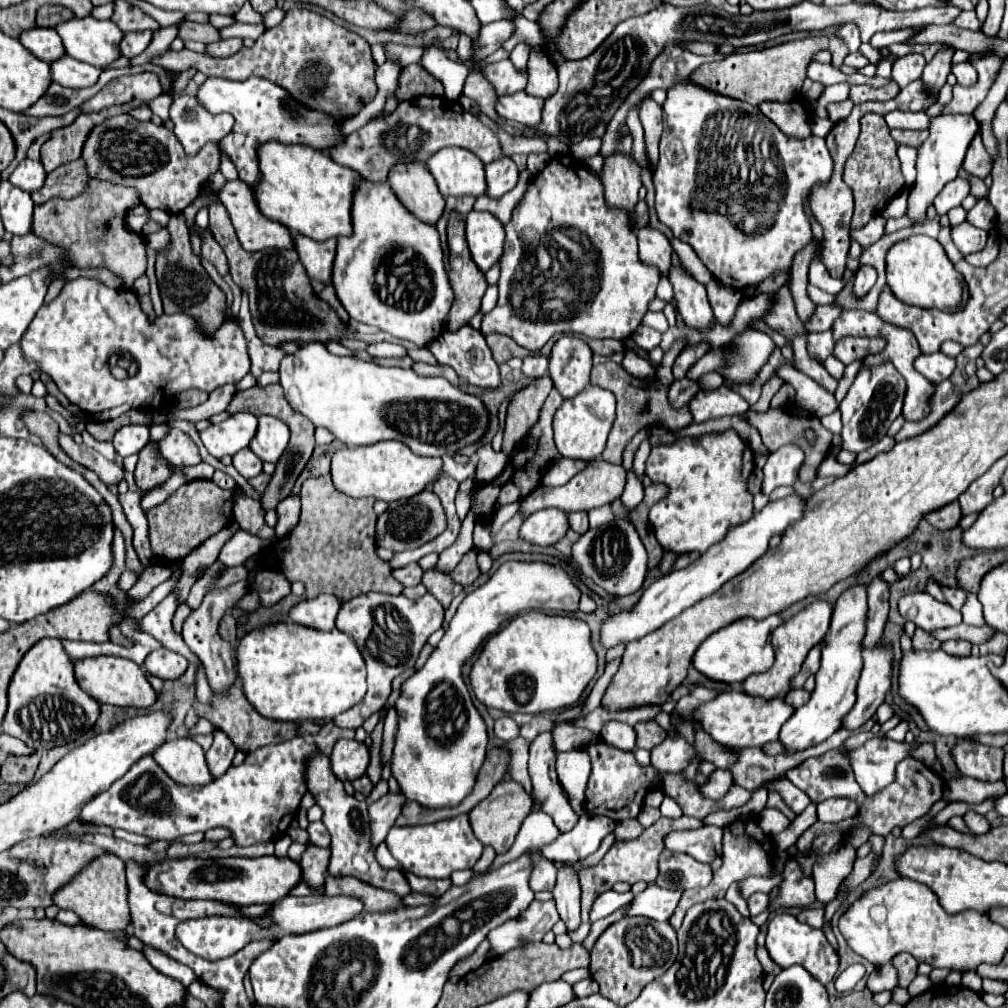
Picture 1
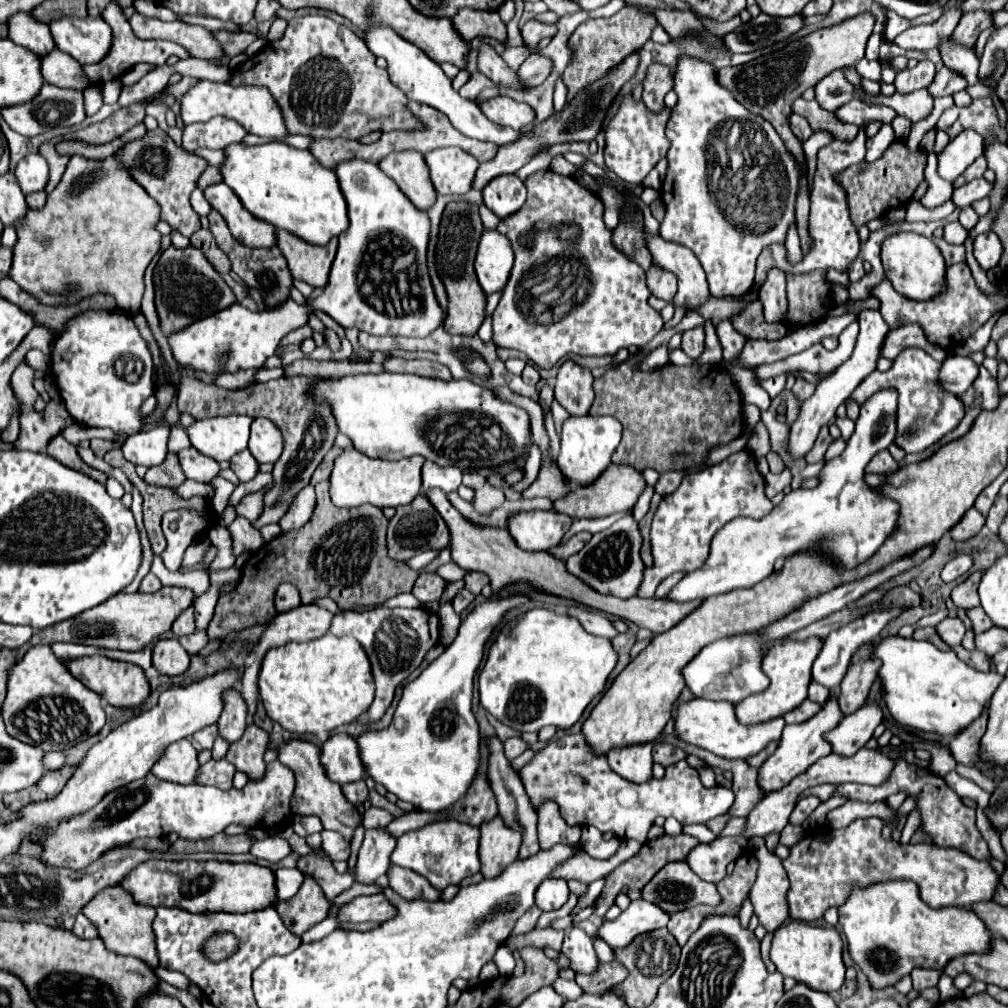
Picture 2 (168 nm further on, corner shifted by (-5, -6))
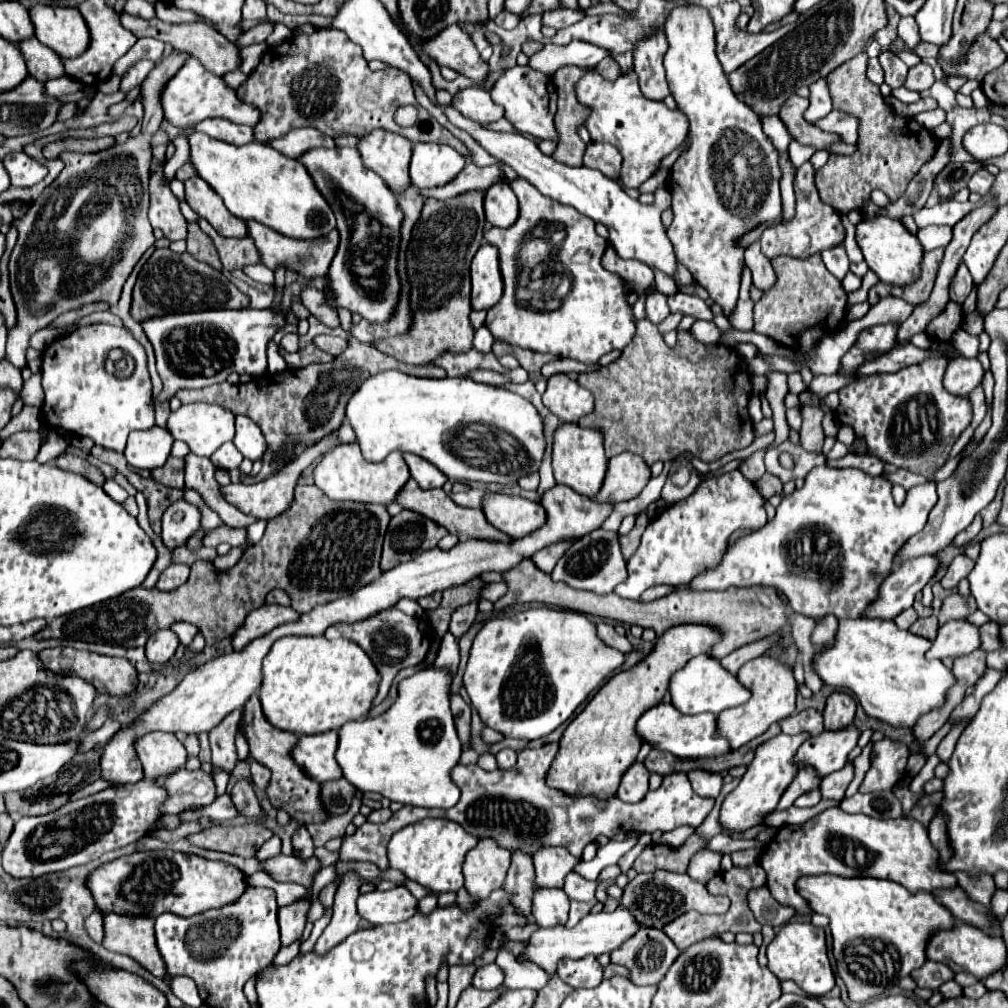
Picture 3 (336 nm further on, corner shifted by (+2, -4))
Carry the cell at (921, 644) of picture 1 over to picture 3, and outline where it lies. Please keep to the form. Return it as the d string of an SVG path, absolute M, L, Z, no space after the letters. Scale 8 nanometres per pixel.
M936 617L918 619L918 621L910 627L910 633L920 635L920 637L926 637L926 639L930 639L930 641L934 641L936 631L938 631L938 621L936 621Z

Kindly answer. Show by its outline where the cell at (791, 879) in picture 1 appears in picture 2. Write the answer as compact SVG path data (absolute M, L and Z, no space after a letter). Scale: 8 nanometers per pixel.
M879 817L857 819L841 831L831 831L829 839L817 839L817 831L807 831L805 839L791 847L791 855L783 861L791 887L787 891L789 917L795 921L815 921L829 907L841 907L853 887L869 887L873 883L909 879L921 889L921 899L933 907L971 907L979 901L993 901L999 887L997 871L987 863L931 843L899 845L881 837L883 821Z

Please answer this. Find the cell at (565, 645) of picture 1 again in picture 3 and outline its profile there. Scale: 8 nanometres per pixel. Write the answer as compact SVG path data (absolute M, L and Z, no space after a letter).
M551 606L526 608L514 617L490 619L476 635L464 673L464 687L482 723L504 737L536 741L560 727L588 695L624 663L626 655L610 649L586 615Z

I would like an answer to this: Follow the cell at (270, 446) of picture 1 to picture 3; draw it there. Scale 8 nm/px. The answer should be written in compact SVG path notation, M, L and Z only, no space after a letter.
M244 415L236 417L236 435L232 443L250 461L260 461L262 453L266 451L266 441L262 437L262 431L254 421L250 421Z

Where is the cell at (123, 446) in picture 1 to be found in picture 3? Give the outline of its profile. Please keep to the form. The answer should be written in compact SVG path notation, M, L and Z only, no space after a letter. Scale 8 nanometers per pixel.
M156 425L148 431L130 433L124 455L132 467L152 471L166 463L166 459L170 457L172 443L174 437L170 437L170 433L166 433L164 427Z

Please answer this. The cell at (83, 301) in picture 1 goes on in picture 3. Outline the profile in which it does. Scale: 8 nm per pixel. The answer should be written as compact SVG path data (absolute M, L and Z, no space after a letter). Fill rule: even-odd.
M96 323L50 343L42 353L42 389L42 425L90 437L96 445L110 451L122 453L130 431L150 429L156 425L146 353L124 327ZM114 347L132 355L136 363L136 369L128 379L118 379L104 371L106 355Z

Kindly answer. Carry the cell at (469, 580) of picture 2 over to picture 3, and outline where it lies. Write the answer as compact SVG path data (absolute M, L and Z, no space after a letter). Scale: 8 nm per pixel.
M488 583L486 589L482 591L482 597L496 603L502 595L506 595L506 583Z

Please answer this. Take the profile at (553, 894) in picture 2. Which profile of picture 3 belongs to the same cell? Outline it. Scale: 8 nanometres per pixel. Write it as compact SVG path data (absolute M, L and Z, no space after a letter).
M562 889L550 891L534 891L534 907L532 915L538 927L556 927L568 921L568 895Z

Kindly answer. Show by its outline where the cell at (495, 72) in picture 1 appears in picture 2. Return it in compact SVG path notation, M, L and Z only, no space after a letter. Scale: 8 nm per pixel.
M531 53L523 61L523 65L517 69L517 77L521 79L521 85L525 89L533 89L533 87L539 87L547 79L549 71L551 71L549 59L545 59L539 53Z

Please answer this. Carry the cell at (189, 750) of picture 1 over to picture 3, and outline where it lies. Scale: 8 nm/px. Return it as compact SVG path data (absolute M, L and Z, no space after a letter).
M146 733L134 741L134 749L144 765L146 779L156 779L158 783L186 763L186 749L172 733Z

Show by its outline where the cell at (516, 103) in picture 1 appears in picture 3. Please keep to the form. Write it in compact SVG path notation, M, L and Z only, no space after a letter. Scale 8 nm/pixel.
M472 85L456 93L452 97L452 107L476 123L492 123L502 119L502 107L494 105L490 93L480 85Z

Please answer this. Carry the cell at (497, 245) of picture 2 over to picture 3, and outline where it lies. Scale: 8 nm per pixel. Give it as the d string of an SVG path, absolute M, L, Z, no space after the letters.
M482 245L472 259L472 309L488 311L502 297L502 275L498 267L498 251L492 245Z

